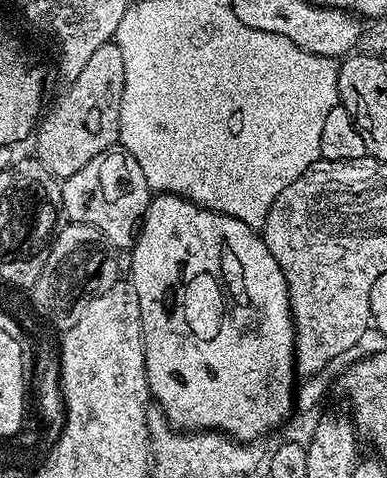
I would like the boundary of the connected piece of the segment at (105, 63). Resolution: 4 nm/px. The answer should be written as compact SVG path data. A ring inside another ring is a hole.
M111 40L100 44L88 59L88 64L84 64L84 72L67 86L70 87L55 104L54 111L41 119L36 134L36 157L59 180L76 176L88 160L119 145L120 104L124 100L124 52L120 52L118 43Z

